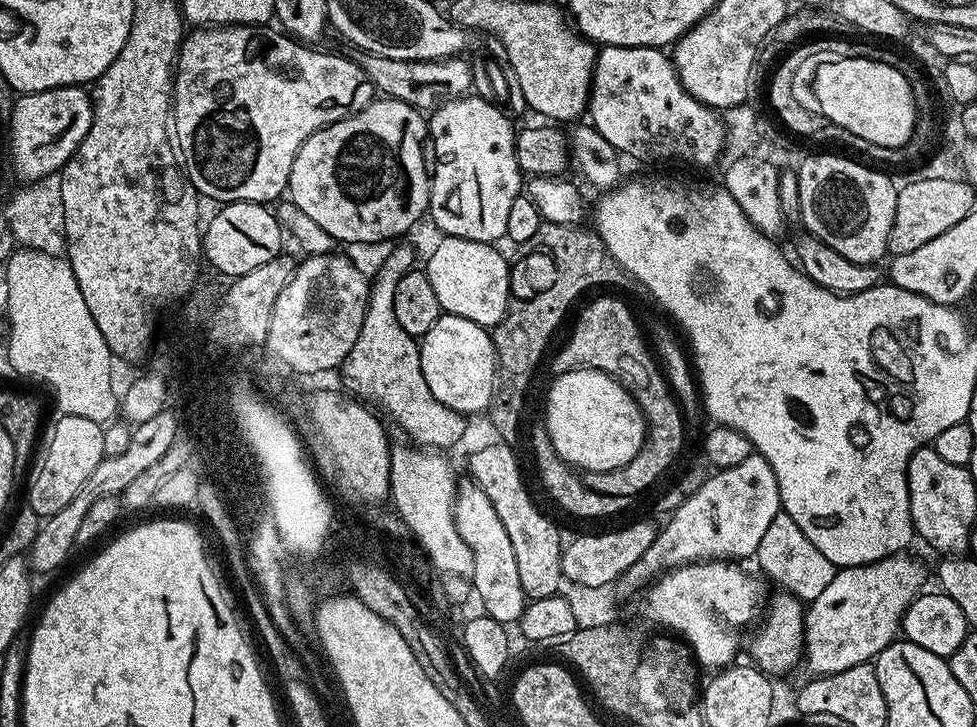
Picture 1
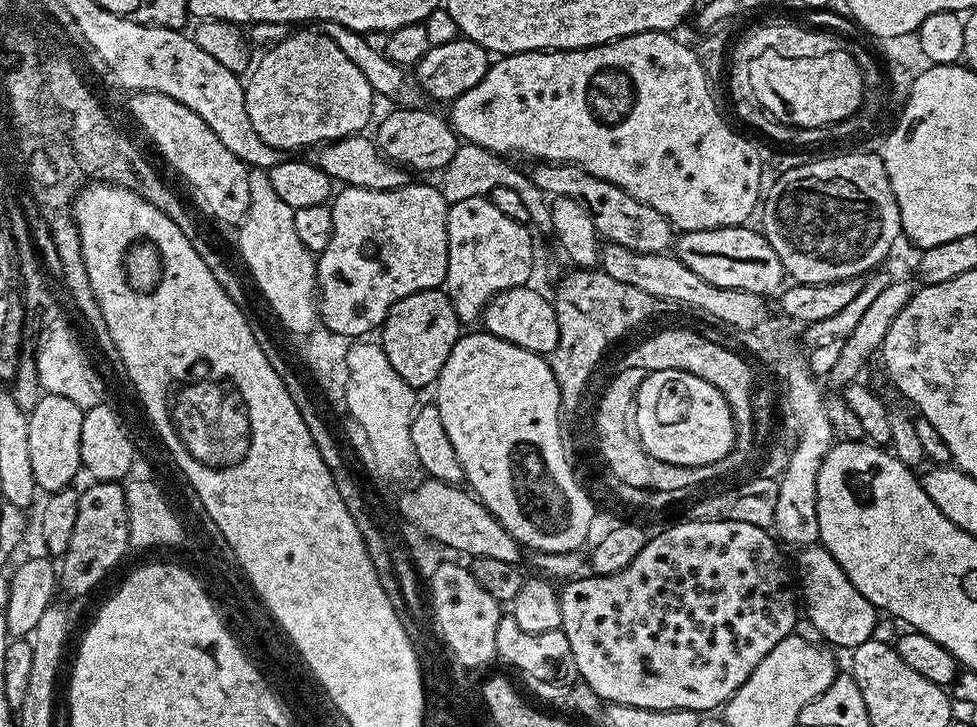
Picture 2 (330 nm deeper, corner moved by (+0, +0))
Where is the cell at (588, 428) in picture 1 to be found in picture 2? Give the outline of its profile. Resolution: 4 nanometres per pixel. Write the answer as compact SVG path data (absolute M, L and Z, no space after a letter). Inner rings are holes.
M682 370L649 372L636 391L634 431L654 458L678 466L706 466L726 458L736 440L736 421L710 382Z

